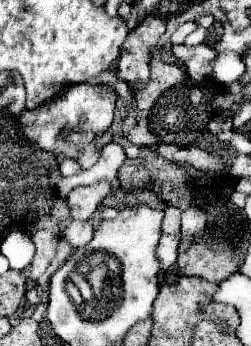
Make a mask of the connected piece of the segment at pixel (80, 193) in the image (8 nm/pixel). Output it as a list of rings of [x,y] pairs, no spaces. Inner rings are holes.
[[[100,181],[94,185],[74,187],[68,195],[68,207],[70,207],[70,219],[86,221],[96,211],[96,207],[102,203],[102,199],[112,191],[110,181]]]

